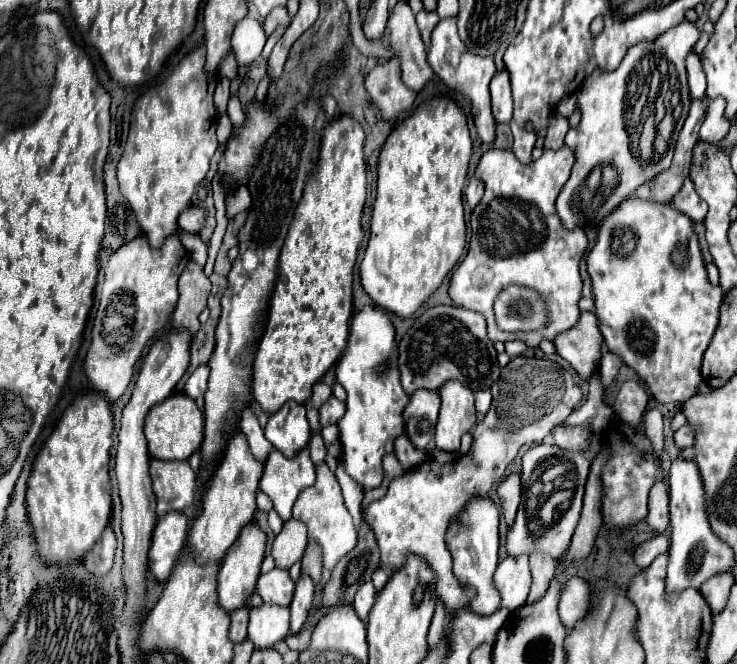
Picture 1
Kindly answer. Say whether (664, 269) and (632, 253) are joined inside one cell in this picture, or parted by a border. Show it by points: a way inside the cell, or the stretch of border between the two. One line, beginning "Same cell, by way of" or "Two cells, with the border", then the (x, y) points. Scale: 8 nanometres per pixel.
Same cell, by way of (650, 264)

